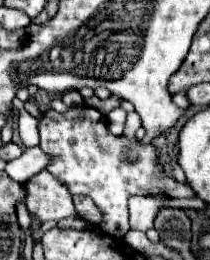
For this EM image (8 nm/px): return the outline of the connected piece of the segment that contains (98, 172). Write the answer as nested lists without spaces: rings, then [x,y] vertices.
[[[78,105],[70,107],[66,113],[56,113],[56,111],[46,111],[44,119],[38,125],[40,129],[40,147],[44,153],[50,155],[48,171],[62,181],[72,195],[88,195],[94,199],[94,203],[100,207],[104,213],[104,221],[100,229],[106,233],[114,231],[128,231],[128,197],[130,195],[168,195],[168,197],[194,197],[194,191],[190,189],[188,183],[180,183],[162,172],[160,165],[156,161],[156,150],[151,144],[143,144],[137,139],[124,139],[124,137],[114,137],[108,127],[106,119],[100,111],[88,107],[88,105]]]

